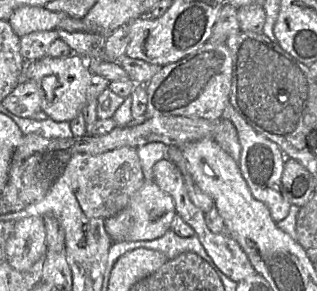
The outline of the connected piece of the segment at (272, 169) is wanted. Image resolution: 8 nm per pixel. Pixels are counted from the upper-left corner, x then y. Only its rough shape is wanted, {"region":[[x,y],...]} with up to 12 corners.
{"region":[[230,103],[239,167],[276,223],[292,206],[282,184],[286,156]]}

